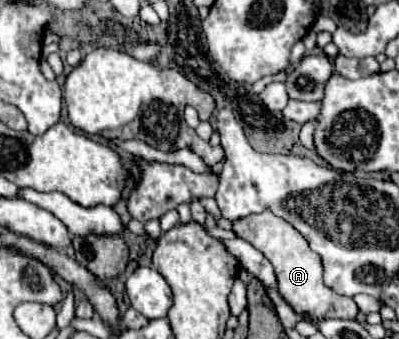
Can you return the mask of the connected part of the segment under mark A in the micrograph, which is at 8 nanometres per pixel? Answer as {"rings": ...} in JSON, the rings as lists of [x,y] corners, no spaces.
{"rings":[[[270,210],[262,214],[246,216],[246,220],[236,220],[234,232],[238,238],[250,242],[256,250],[260,250],[270,264],[274,266],[274,274],[278,280],[278,294],[292,306],[296,314],[308,314],[312,320],[326,320],[326,318],[356,318],[358,306],[352,298],[340,296],[324,286],[322,282],[322,260],[318,260],[316,252],[310,252],[306,238],[286,220],[274,216]]]}

